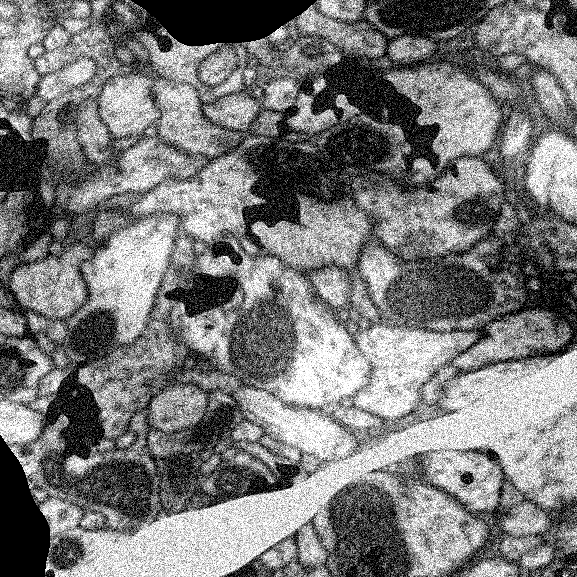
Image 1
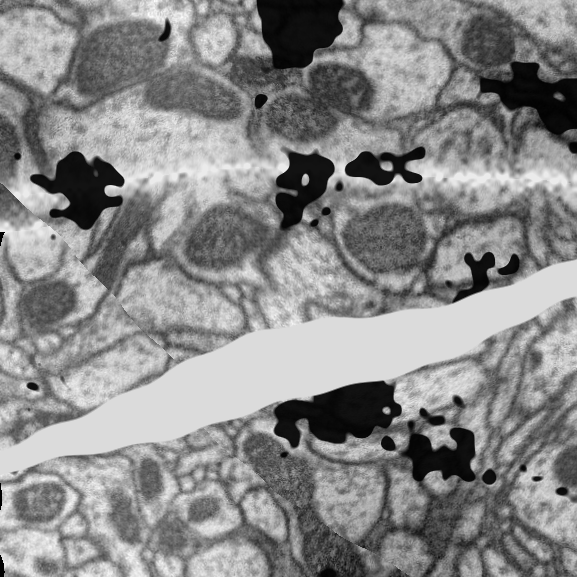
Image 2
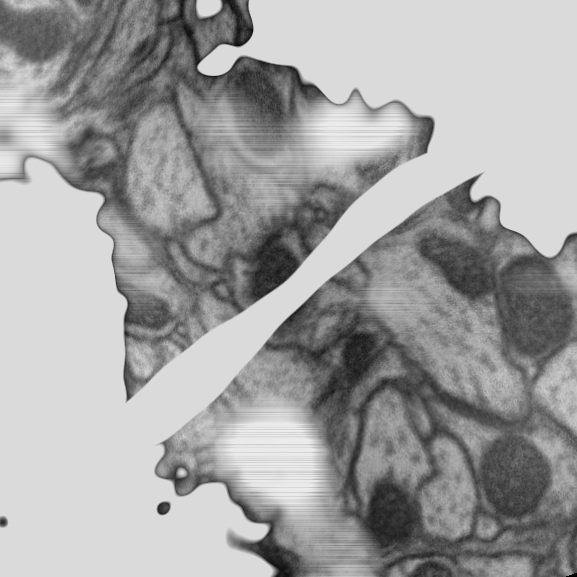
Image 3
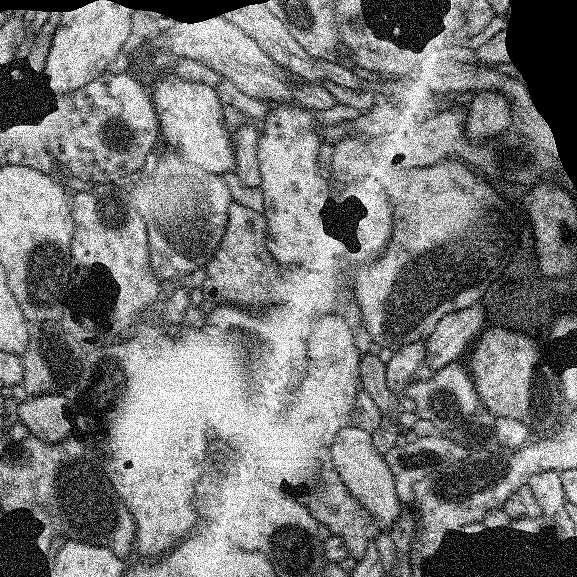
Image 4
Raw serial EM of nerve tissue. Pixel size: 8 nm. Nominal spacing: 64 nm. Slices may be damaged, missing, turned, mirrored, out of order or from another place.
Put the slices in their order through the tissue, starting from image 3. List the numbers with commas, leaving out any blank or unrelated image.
3, 2, 4, 1

